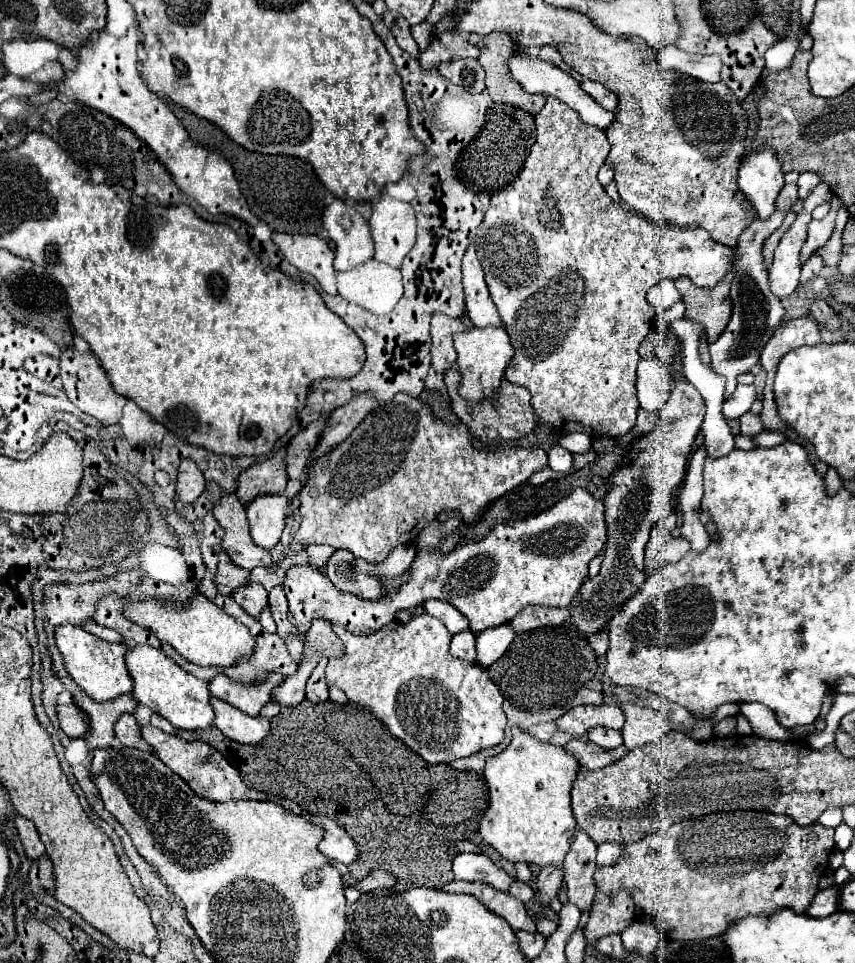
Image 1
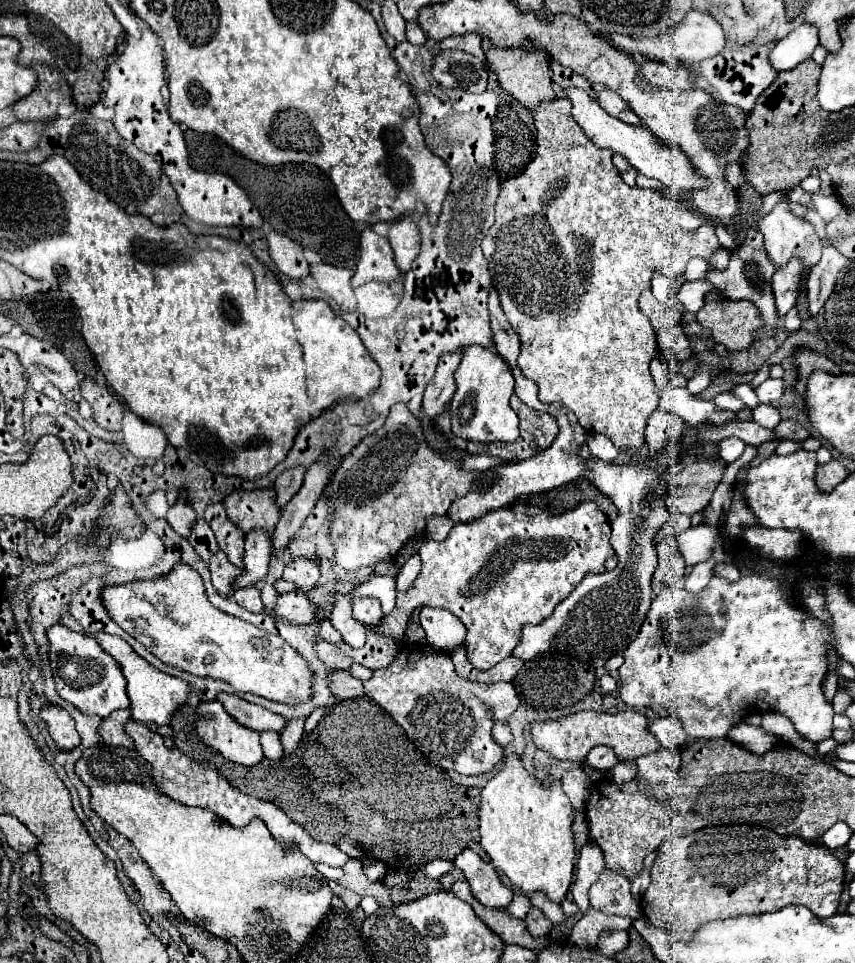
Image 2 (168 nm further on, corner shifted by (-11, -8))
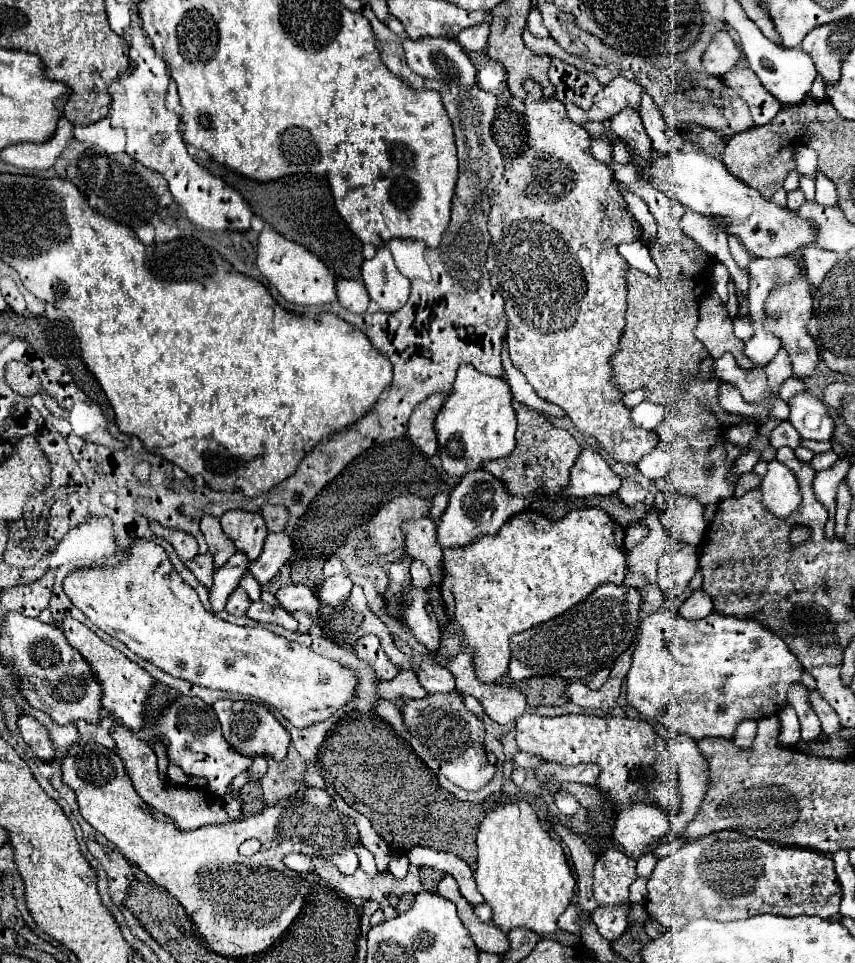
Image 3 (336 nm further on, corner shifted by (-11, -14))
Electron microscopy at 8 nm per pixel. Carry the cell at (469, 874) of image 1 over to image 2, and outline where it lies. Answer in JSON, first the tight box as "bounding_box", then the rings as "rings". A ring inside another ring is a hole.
{"bounding_box":[454,850,514,908],"rings":[[[464,850],[454,858],[456,868],[460,868],[472,888],[472,894],[488,908],[506,908],[512,902],[514,892],[504,886],[492,864],[484,862],[476,852]]]}

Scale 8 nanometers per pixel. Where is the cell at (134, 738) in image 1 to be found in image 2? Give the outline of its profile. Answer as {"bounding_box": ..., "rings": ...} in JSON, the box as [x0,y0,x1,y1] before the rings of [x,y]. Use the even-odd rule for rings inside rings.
{"bounding_box":[100,710,134,750],"rings":[[[116,710],[114,714],[110,714],[104,724],[100,726],[100,734],[104,738],[106,744],[112,746],[122,746],[122,748],[130,748],[134,750],[134,742],[132,738],[128,738],[128,734],[124,734],[124,722],[130,720],[128,710]]]}

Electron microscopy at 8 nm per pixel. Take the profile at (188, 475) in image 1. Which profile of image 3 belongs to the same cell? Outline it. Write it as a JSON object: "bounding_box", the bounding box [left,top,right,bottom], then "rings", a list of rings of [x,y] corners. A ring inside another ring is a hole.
{"bounding_box":[150,520,198,562],"rings":[[[150,520],[150,528],[152,528],[152,532],[154,532],[158,538],[162,538],[162,540],[166,540],[166,542],[170,542],[170,544],[174,546],[174,550],[176,550],[176,554],[178,554],[178,558],[180,558],[182,562],[192,560],[192,558],[198,554],[198,544],[196,544],[194,536],[190,536],[190,534],[186,534],[186,532],[172,530],[172,528],[164,528],[164,526],[162,526],[160,522],[156,522],[156,520]]]}

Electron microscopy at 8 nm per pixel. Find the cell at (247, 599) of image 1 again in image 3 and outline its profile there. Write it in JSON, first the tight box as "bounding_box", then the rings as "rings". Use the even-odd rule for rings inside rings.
{"bounding_box":[226,588,250,616],"rings":[[[236,588],[230,596],[228,596],[228,602],[226,602],[226,612],[234,614],[234,616],[244,616],[246,614],[246,608],[250,606],[250,598],[248,594],[242,590],[242,588]]]}

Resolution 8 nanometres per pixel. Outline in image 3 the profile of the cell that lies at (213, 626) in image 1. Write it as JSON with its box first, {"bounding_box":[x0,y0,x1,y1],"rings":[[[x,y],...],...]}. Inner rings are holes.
{"bounding_box":[62,538,358,728],"rings":[[[134,538],[130,552],[116,564],[90,566],[68,572],[62,588],[72,600],[72,604],[80,608],[90,622],[94,622],[112,638],[124,642],[130,652],[152,662],[166,674],[188,680],[202,688],[228,690],[244,698],[266,702],[268,706],[278,710],[286,720],[290,720],[290,724],[296,728],[308,728],[312,724],[324,722],[336,710],[344,708],[356,698],[358,674],[352,668],[342,666],[340,662],[334,662],[330,658],[318,656],[308,646],[290,642],[262,626],[242,628],[224,622],[216,614],[208,612],[198,600],[196,592],[192,592],[192,588],[188,588],[188,584],[184,584],[178,572],[172,568],[164,548],[154,540]]]}

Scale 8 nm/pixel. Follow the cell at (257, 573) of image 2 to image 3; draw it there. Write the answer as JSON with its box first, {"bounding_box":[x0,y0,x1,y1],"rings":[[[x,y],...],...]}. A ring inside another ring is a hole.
{"bounding_box":[208,552,248,612],"rings":[[[236,552],[226,564],[222,564],[214,572],[214,582],[212,582],[212,588],[210,588],[210,594],[208,594],[208,600],[210,600],[214,612],[224,610],[228,596],[232,594],[232,590],[238,586],[240,578],[246,572],[248,572],[248,560],[240,552]]]}

